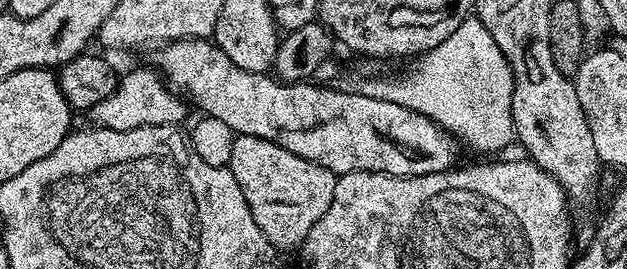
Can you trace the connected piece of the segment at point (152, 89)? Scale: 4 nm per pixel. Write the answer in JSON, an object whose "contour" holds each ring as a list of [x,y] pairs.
{"contour":[[[154,68],[151,69],[131,69],[124,77],[122,74],[118,78],[115,93],[109,95],[109,99],[101,99],[101,103],[89,111],[90,124],[113,131],[129,131],[146,125],[182,126],[189,110],[188,102]]]}

